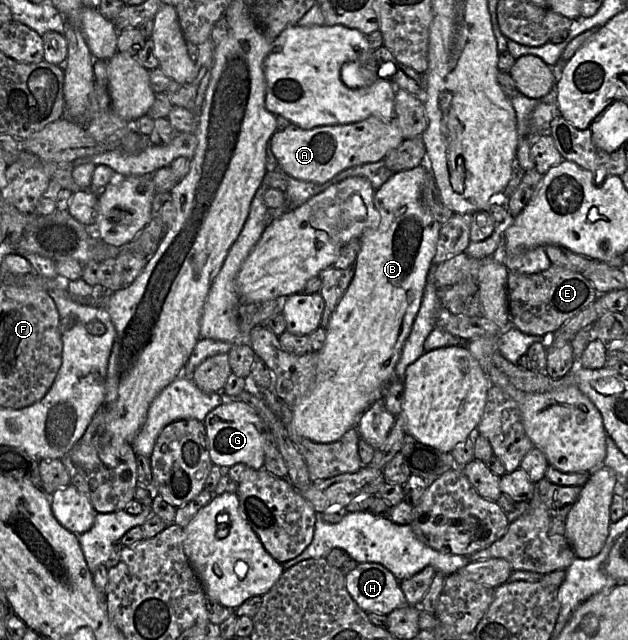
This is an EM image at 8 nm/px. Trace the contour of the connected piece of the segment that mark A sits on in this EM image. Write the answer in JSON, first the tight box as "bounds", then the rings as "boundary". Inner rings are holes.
{"bounds":[270,116,404,184],"boundary":[[[396,116],[390,120],[369,117],[359,122],[312,129],[303,129],[291,123],[272,135],[270,147],[287,175],[300,181],[321,184],[348,168],[384,159],[404,139]]]}

